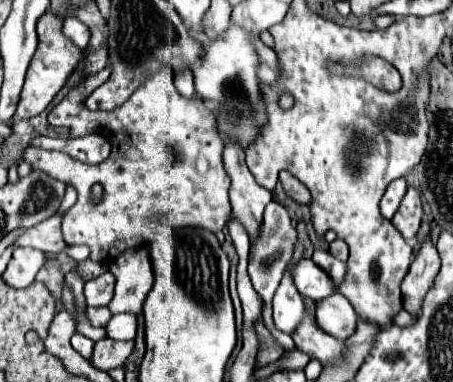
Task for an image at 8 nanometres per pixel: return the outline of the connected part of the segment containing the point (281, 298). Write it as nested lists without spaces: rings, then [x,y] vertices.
[[[298,239],[294,245],[294,253],[292,259],[284,271],[284,277],[274,293],[272,299],[272,311],[274,311],[274,325],[284,331],[284,333],[292,333],[294,325],[298,325],[298,321],[302,319],[302,309],[304,309],[304,301],[302,295],[298,293],[294,279],[292,279],[292,267],[298,265],[298,261],[302,261],[304,257],[304,245]]]

